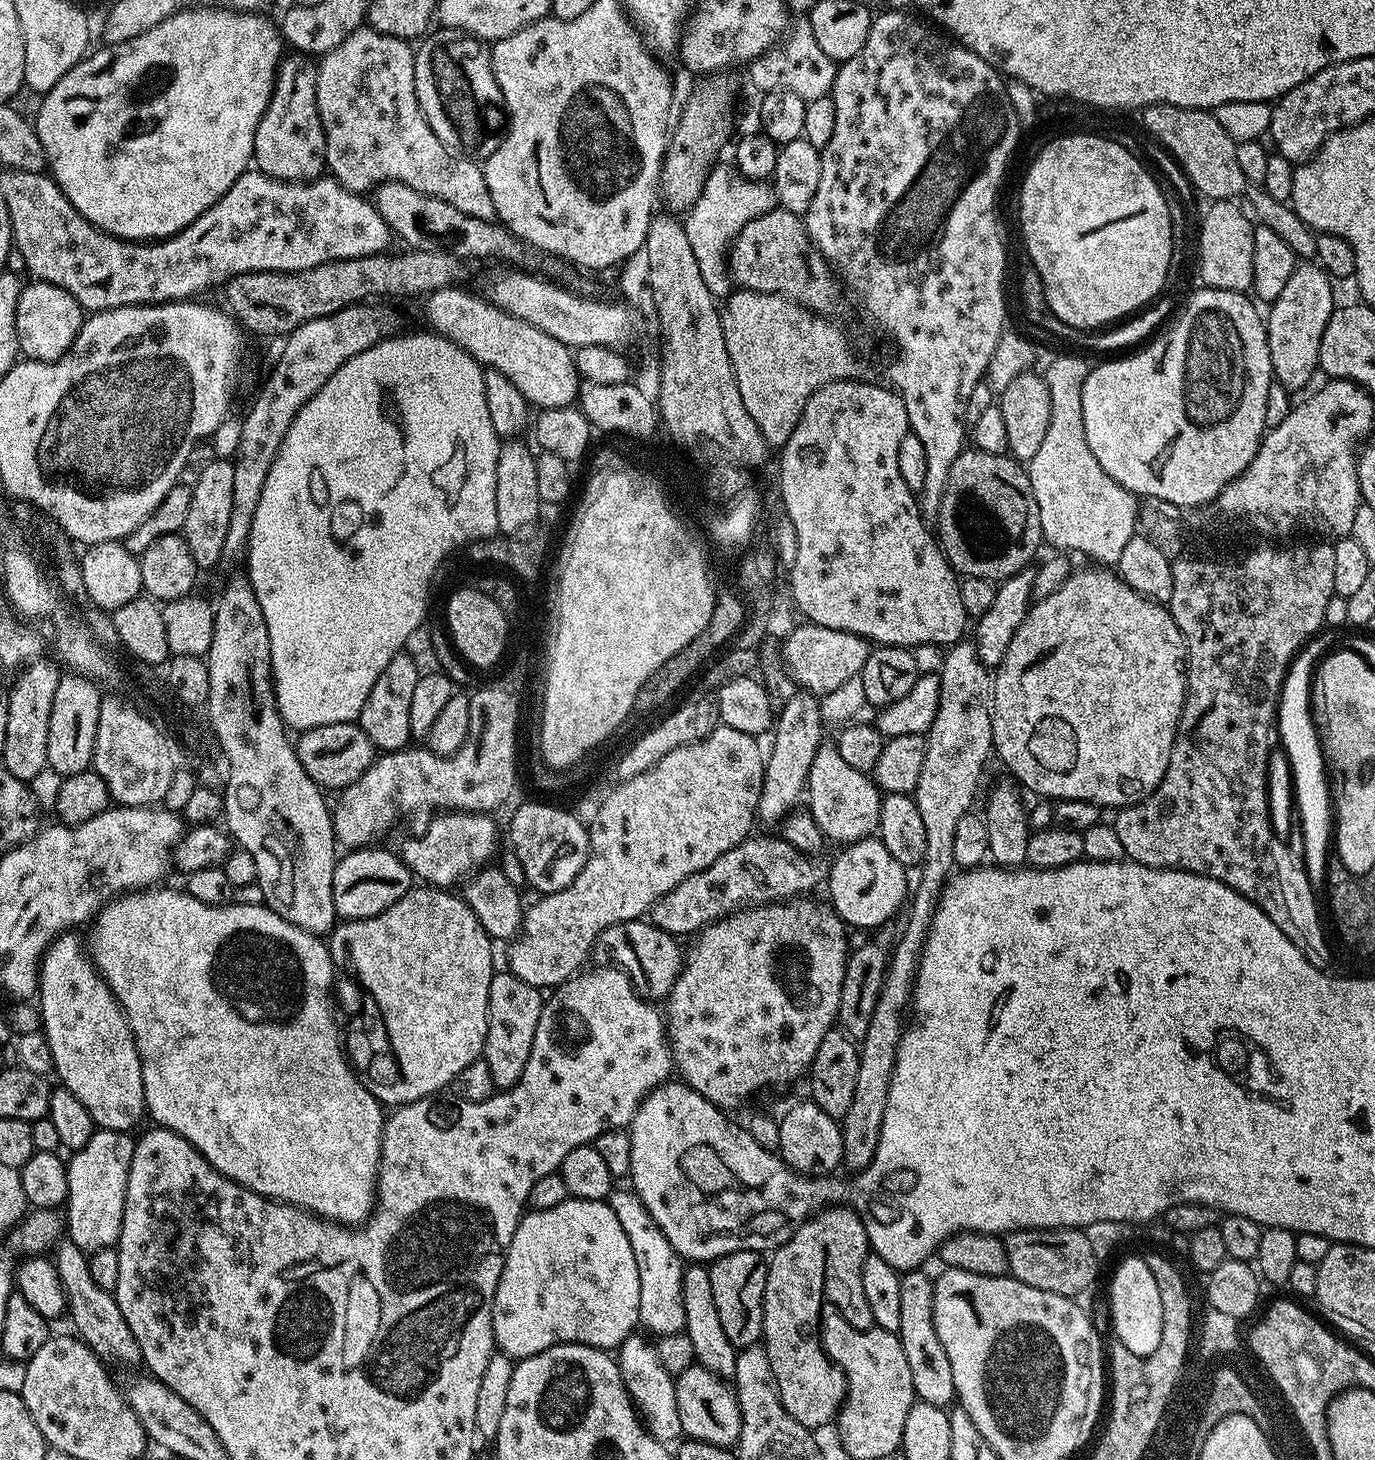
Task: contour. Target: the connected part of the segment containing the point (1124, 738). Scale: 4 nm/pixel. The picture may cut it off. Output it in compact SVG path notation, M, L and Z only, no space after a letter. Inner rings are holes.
M1088 567L1092 568L1084 568L1081 572L1080 569L1073 571L1062 590L1058 590L1050 598L1035 601L1029 607L1022 626L1018 626L1014 638L1010 638L1010 650L1006 650L1006 658L1002 658L999 668L994 672L991 702L992 746L995 755L1000 755L1001 762L1012 771L1011 779L1021 789L1029 788L1040 796L1049 796L1055 802L1084 800L1085 803L1095 804L1104 810L1119 810L1129 804L1138 804L1150 796L1166 774L1188 695L1186 645L1176 620L1165 605L1153 603L1140 596L1115 571L1107 567Z

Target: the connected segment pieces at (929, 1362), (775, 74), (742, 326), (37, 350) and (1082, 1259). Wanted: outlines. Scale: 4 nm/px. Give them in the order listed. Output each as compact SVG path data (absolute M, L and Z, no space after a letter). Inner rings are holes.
M913 1270L901 1275L898 1335L902 1342L902 1354L906 1354L906 1362L910 1365L910 1378L914 1382L916 1400L947 1409L956 1400L956 1387L954 1374L950 1374L950 1358L946 1358L946 1350L942 1350L934 1326L935 1293L933 1277L928 1277L924 1270Z
M802 28L794 32L749 65L750 78L759 93L788 92L797 94L805 103L817 101L831 93L838 66L822 52L811 29Z
M749 290L733 291L723 301L720 321L738 394L742 394L742 406L746 406L746 414L754 418L758 430L769 446L783 446L790 434L794 434L794 426L798 426L801 416L804 415L806 402L820 388L820 379L826 374L834 374L838 363L838 350L842 346L842 330L838 330L838 326L830 326L826 318L814 322L813 316L806 314L803 305L786 296ZM812 352L820 359L820 369L813 372Z
M44 281L32 282L32 285L23 287L20 293L20 300L17 312L16 328L18 330L19 351L25 359L42 361L56 360L62 356L71 346L83 329L84 311L76 299L66 290L48 284Z
M1033 1230L1029 1233L1018 1232L1009 1235L1004 1240L1004 1249L1008 1253L1008 1272L1012 1279L1022 1282L1026 1286L1034 1286L1034 1290L1046 1290L1050 1294L1058 1294L1059 1296L1067 1296L1069 1298L1079 1297L1079 1292L1084 1292L1092 1284L1092 1279L1096 1276L1096 1265L1098 1265L1098 1259L1094 1254L1094 1250L1091 1249L1090 1242L1087 1241L1085 1233L1080 1230Z

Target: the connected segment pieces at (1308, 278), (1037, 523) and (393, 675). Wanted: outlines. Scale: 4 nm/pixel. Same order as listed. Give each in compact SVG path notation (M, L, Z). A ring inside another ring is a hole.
M1304 262L1292 273L1290 282L1286 282L1286 290L1278 294L1278 298L1271 301L1272 308L1266 312L1266 327L1268 330L1268 345L1270 346L1270 362L1272 363L1272 375L1275 383L1281 389L1294 394L1299 388L1304 388L1312 380L1312 375L1317 375L1318 365L1320 363L1320 339L1322 330L1326 330L1326 322L1331 318L1334 311L1332 304L1332 284L1327 272L1319 266L1313 266L1311 263Z
M964 450L950 468L948 482L938 505L938 542L952 571L963 579L982 579L1003 582L1016 572L1023 571L1043 545L1041 514L1033 496L1027 475L1010 472L994 462L983 451Z
M401 654L393 658L390 666L378 674L378 682L374 682L374 690L366 698L366 702L360 711L360 729L370 738L373 749L381 753L402 752L409 747L414 733L410 724L410 708L414 699L414 690L418 687L420 676L418 666L413 657ZM381 748L381 749L380 749Z

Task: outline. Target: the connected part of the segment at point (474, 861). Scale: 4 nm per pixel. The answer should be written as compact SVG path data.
M444 814L428 825L416 840L404 844L402 859L413 877L422 879L441 890L451 889L459 876L467 877L474 869L485 865L496 852L496 824L488 814Z

